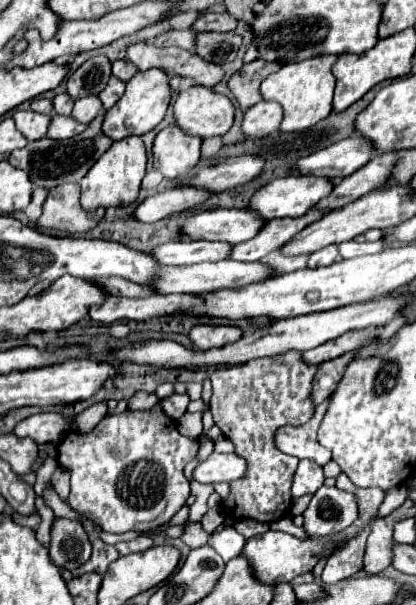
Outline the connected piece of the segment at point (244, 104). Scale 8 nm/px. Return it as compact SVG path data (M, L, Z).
M255 59L255 61L243 65L239 71L235 71L229 77L227 87L243 111L247 111L249 107L253 107L255 103L261 101L259 83L267 75L279 71L279 67L281 67L279 63L261 63L261 59Z

